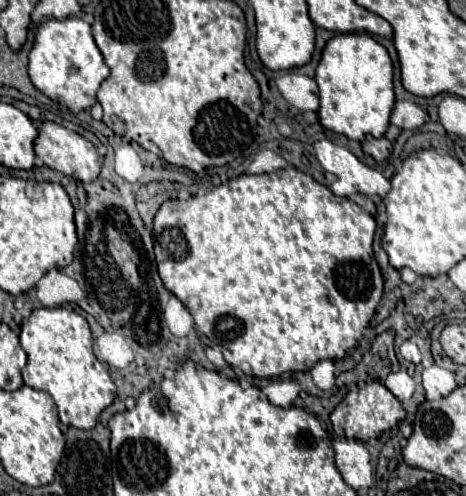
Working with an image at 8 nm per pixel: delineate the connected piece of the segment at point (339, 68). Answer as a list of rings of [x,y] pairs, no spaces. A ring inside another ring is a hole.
[[[347,33],[329,39],[317,65],[315,81],[319,85],[319,121],[325,129],[349,139],[363,141],[365,135],[383,137],[389,127],[393,93],[393,61],[383,45],[367,33]]]

